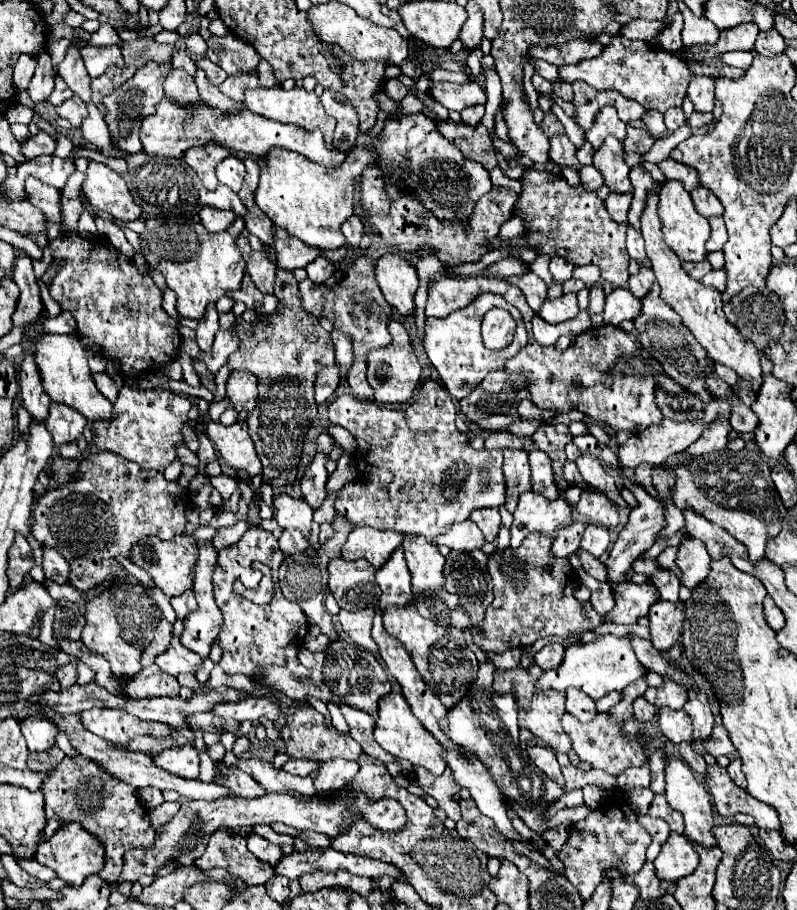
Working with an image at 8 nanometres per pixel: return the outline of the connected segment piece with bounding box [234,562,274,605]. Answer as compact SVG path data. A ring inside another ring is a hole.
M256 562L256 570L262 570L262 580L256 589L247 589L239 581L234 585L234 591L255 604L268 604L274 596L274 582L270 576L270 568L262 562Z

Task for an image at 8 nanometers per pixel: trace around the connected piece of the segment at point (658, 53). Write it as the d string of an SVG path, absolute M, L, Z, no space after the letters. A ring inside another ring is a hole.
M620 34L612 38L610 46L606 46L600 56L558 68L560 82L574 84L576 80L582 80L598 90L612 88L626 98L640 102L644 108L656 108L660 112L682 106L692 76L686 61L676 54L654 48L642 40L628 40Z

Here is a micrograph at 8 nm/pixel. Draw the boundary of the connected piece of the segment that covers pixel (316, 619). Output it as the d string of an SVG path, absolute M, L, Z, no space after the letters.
M336 516L332 526L336 528L336 534L334 534L334 538L328 540L328 544L324 548L320 548L316 552L310 552L310 554L288 556L280 564L278 582L280 582L284 598L296 602L304 610L304 614L310 618L310 622L316 624L320 628L320 632L330 638L330 642L336 642L340 638L338 630L336 630L336 624L332 622L332 616L324 608L324 598L326 598L326 590L328 590L328 562L330 562L330 558L338 558L340 556L340 548L344 544L348 532L352 530L352 526L350 526L350 522L344 516Z

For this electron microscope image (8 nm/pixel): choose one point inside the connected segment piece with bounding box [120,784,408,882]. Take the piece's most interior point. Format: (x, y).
(186, 835)

